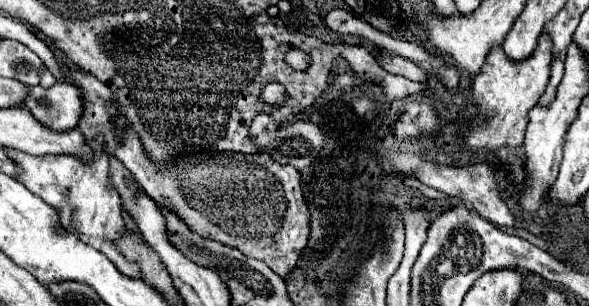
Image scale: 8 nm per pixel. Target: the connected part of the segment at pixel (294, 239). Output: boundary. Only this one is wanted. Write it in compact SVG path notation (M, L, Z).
M69 69L67 75L83 95L83 115L77 129L87 139L103 133L107 139L107 153L115 155L135 175L135 181L153 201L171 207L195 233L237 247L245 257L261 259L279 277L285 277L297 265L309 237L309 211L303 201L301 179L295 167L279 165L267 153L217 153L213 155L213 161L181 163L171 171L157 169L147 161L143 145L135 133L129 131L125 143L121 147L117 145L109 121L115 115L111 89L87 71Z

